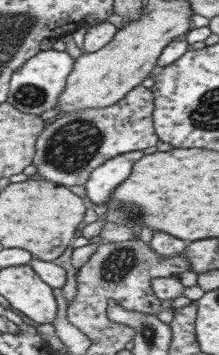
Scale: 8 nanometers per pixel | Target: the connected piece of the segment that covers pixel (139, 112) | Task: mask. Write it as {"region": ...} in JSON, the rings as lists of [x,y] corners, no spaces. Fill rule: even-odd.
{"region":[[[143,85],[134,87],[116,104],[108,108],[86,108],[79,112],[66,113],[43,127],[36,139],[35,155],[31,164],[36,166],[38,176],[57,185],[82,186],[89,174],[124,152],[142,151],[156,146],[159,138],[155,133],[153,113],[154,95]]]}

